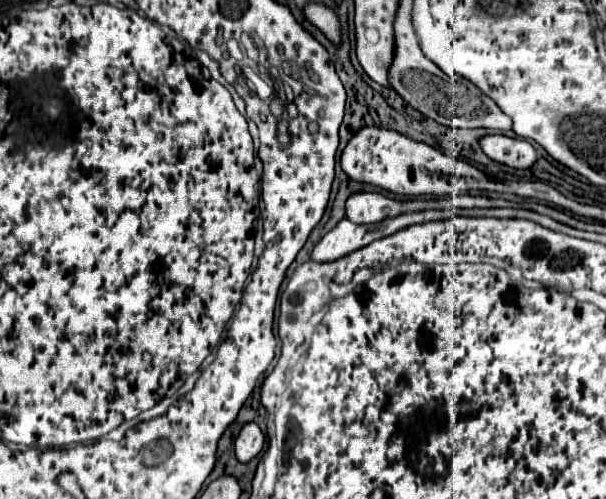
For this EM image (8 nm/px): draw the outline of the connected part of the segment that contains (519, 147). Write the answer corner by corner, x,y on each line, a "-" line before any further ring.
502,134
496,136
484,136
480,140
480,146
488,158
492,158
498,164
510,166
510,168
532,168
538,160
536,150
530,142
522,138
508,138

